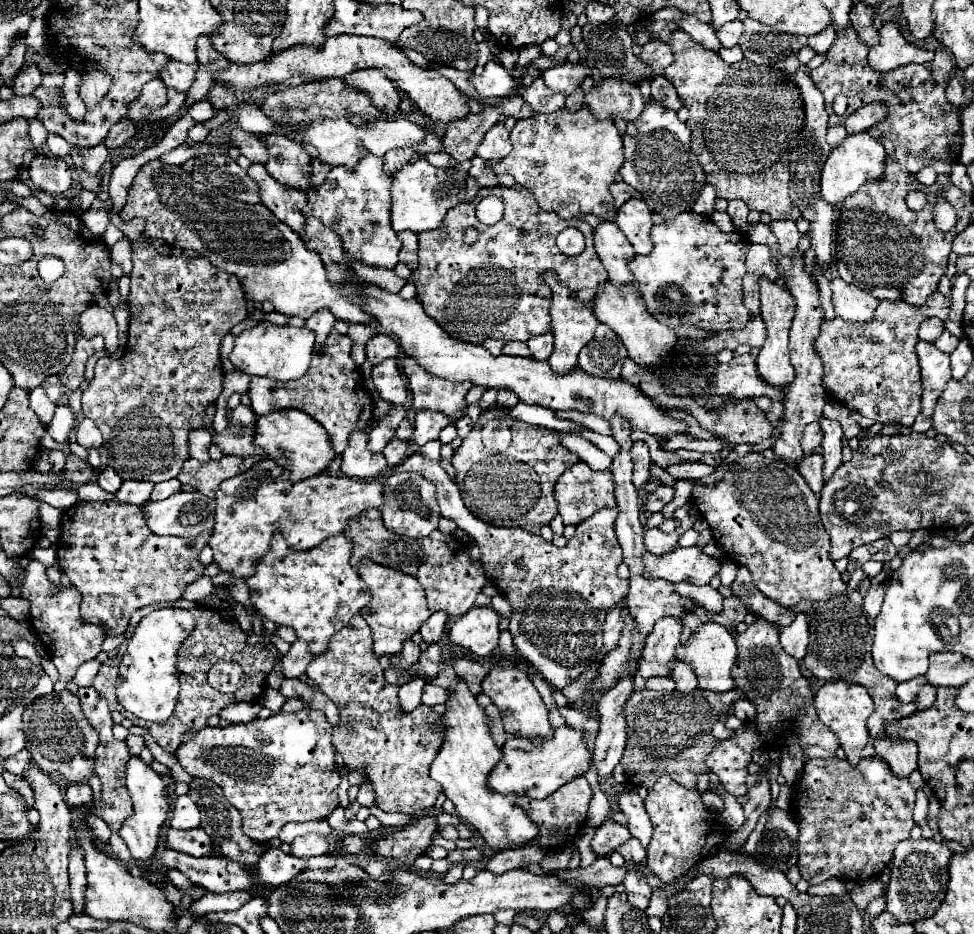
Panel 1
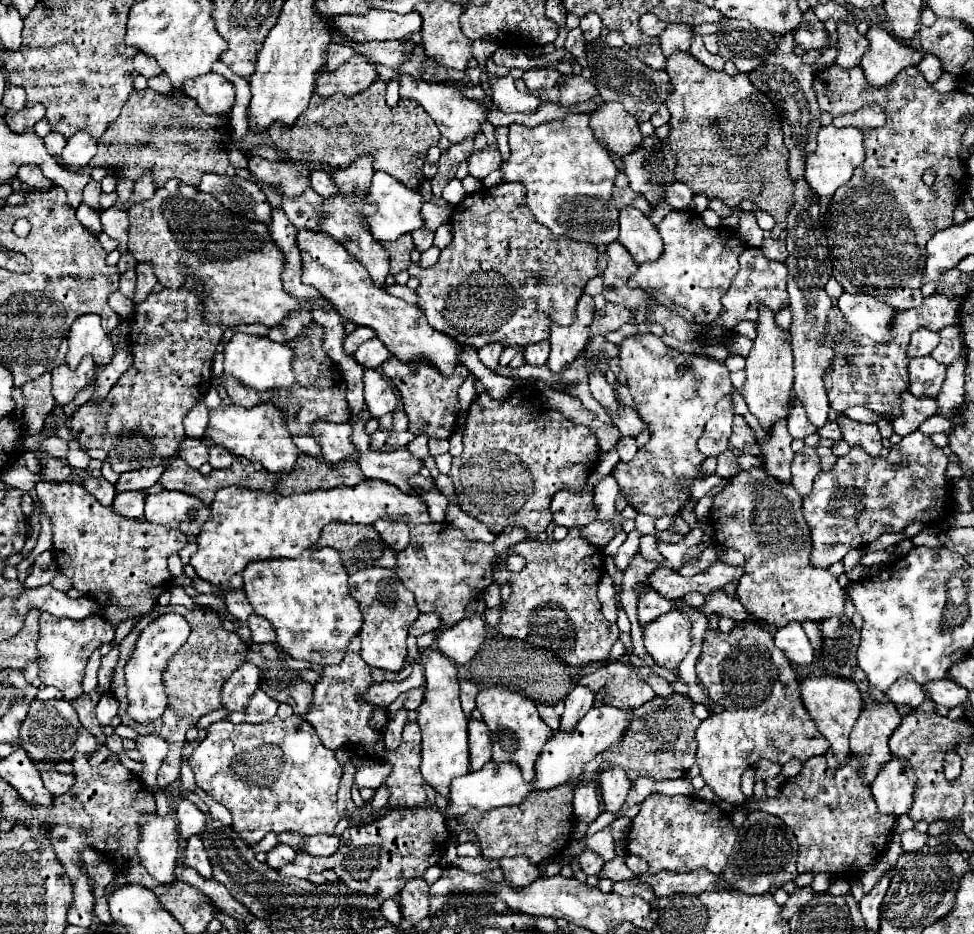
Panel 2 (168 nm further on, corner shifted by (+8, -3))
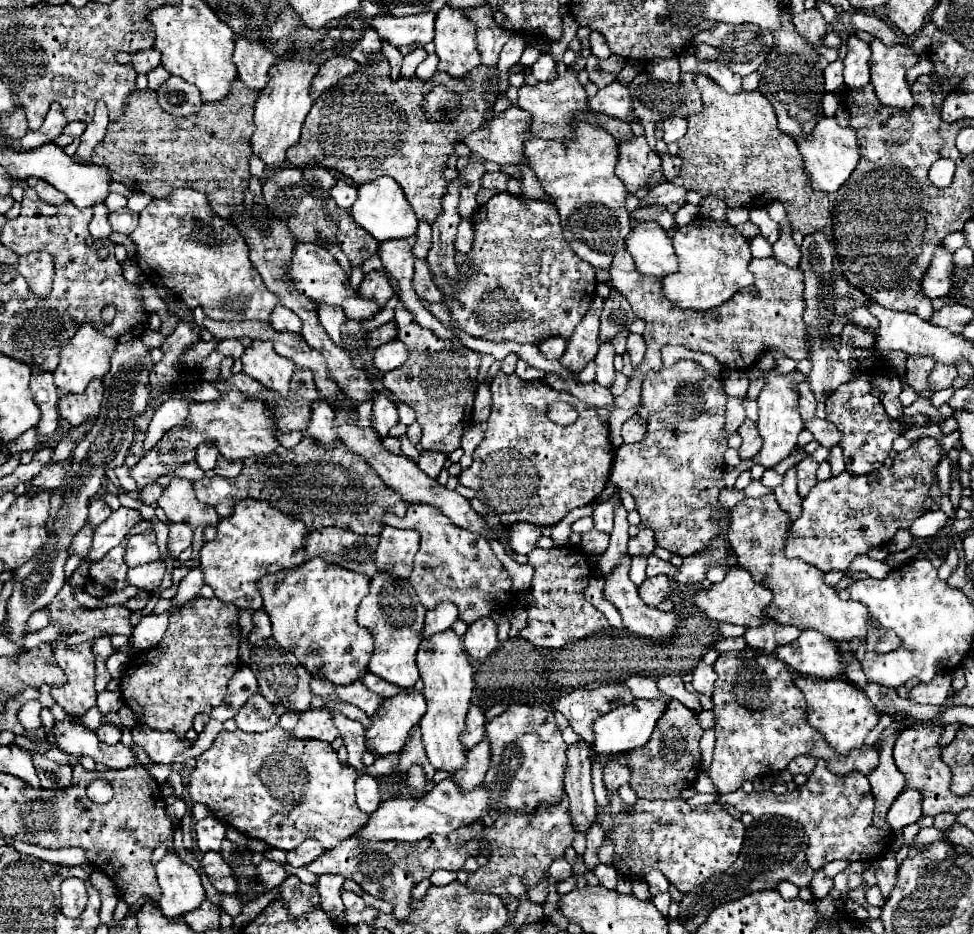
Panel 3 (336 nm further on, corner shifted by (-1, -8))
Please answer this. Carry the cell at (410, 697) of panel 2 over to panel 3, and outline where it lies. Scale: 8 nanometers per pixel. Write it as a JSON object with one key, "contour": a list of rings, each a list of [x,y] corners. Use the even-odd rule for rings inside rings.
{"contour":[[[407,691],[393,695],[381,703],[381,707],[371,717],[371,727],[365,729],[365,747],[369,753],[377,757],[385,757],[389,753],[399,753],[405,745],[405,739],[415,723],[425,715],[425,697],[417,691]]]}

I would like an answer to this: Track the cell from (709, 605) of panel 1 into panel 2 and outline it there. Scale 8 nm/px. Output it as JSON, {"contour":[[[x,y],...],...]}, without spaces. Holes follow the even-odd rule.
{"contour":[[[744,620],[728,634],[708,628],[696,674],[706,686],[710,700],[726,708],[698,726],[696,764],[704,782],[728,804],[742,806],[746,802],[740,790],[740,776],[754,762],[762,758],[778,764],[788,760],[806,762],[812,756],[826,754],[826,738],[816,730],[810,712],[802,704],[796,674],[760,622]]]}

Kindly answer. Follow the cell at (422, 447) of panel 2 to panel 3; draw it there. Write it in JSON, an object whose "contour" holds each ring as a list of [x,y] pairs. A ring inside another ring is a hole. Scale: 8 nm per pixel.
{"contour":[[[423,451],[421,457],[419,457],[419,461],[417,461],[417,465],[419,465],[419,469],[421,469],[423,473],[427,473],[427,475],[433,477],[433,479],[437,479],[439,473],[441,473],[441,469],[443,469],[443,465],[445,465],[445,459],[447,459],[447,457],[445,457],[443,453]]]}

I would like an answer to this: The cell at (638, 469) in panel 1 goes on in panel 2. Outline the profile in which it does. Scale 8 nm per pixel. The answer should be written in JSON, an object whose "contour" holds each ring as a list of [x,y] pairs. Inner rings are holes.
{"contour":[[[620,438],[618,440],[618,454],[622,462],[630,462],[636,456],[638,448],[636,448],[636,440],[634,438]]]}

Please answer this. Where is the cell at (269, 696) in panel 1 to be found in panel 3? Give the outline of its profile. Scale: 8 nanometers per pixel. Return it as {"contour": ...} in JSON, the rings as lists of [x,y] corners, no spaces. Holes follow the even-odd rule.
{"contour":[[[255,693],[245,701],[245,705],[239,709],[234,720],[238,729],[247,732],[263,732],[267,727],[277,725],[279,715],[261,693]]]}

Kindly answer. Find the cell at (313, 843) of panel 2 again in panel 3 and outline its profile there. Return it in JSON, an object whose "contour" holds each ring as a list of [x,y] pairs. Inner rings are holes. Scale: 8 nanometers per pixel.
{"contour":[[[307,839],[307,841],[303,841],[297,849],[293,849],[293,851],[287,853],[287,863],[289,863],[291,867],[305,867],[305,865],[309,865],[311,861],[315,861],[323,851],[325,851],[325,849],[323,849],[315,839]]]}

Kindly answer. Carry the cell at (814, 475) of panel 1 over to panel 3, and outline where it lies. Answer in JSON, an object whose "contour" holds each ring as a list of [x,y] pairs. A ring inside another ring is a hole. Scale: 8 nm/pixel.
{"contour":[[[807,457],[805,461],[801,461],[799,465],[797,465],[797,485],[799,485],[799,495],[801,497],[805,497],[809,491],[811,491],[811,487],[817,483],[817,479],[815,479],[815,471],[817,471],[817,463],[811,459],[811,457]]]}

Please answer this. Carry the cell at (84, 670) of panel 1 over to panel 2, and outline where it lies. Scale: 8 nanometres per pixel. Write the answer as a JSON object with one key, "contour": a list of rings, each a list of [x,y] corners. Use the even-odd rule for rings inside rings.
{"contour":[[[96,650],[96,652],[90,656],[88,664],[86,664],[86,674],[84,674],[84,680],[82,680],[84,692],[96,690],[96,686],[98,686],[98,668],[100,668],[100,652]]]}

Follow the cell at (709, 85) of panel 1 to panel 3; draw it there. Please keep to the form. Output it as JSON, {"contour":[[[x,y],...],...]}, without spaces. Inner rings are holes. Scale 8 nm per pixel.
{"contour":[[[701,73],[697,75],[695,85],[699,87],[701,97],[703,97],[703,111],[701,115],[689,117],[689,129],[683,135],[683,139],[677,141],[679,157],[683,159],[683,165],[681,165],[679,175],[673,179],[673,183],[685,189],[693,189],[701,197],[715,195],[721,201],[725,201],[727,207],[765,207],[771,201],[781,201],[787,209],[793,231],[801,231],[803,235],[823,231],[831,217],[829,197],[825,193],[811,189],[811,183],[803,169],[805,165],[803,165],[801,153],[797,151],[797,143],[793,143],[789,135],[777,129],[777,117],[773,113],[773,105],[769,103],[769,99],[761,95],[759,91],[739,91],[735,95],[729,95]]]}

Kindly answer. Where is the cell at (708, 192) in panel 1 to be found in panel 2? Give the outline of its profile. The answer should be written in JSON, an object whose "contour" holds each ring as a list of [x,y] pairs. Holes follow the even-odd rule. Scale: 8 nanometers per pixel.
{"contour":[[[676,182],[672,188],[666,188],[664,194],[668,194],[666,202],[676,210],[690,210],[694,204],[694,192],[682,182]]]}

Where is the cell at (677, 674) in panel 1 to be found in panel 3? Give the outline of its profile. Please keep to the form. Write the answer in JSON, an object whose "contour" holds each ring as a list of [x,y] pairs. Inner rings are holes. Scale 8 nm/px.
{"contour":[[[631,675],[631,677],[627,677],[623,683],[629,687],[629,691],[631,691],[633,697],[655,699],[657,695],[661,695],[657,683],[655,683],[651,677],[647,677],[647,675]]]}

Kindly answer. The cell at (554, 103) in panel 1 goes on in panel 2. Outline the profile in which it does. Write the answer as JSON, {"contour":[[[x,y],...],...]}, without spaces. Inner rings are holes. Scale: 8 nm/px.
{"contour":[[[546,68],[544,70],[528,70],[522,76],[524,84],[528,86],[528,90],[532,94],[538,94],[542,104],[546,104],[548,98],[540,96],[540,94],[544,94],[548,88],[554,88],[556,86],[556,78],[558,78],[558,70],[546,70]]]}

